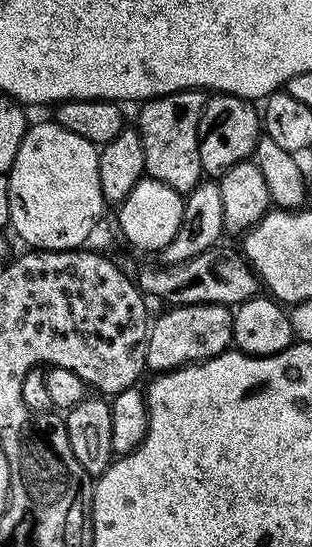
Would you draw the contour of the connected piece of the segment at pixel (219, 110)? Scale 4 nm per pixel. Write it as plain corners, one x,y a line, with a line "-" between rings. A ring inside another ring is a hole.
214,93
207,96
198,128
203,174
214,179
234,164
251,160
254,148
258,145
258,138
263,136
263,133
260,109
253,100
231,93

